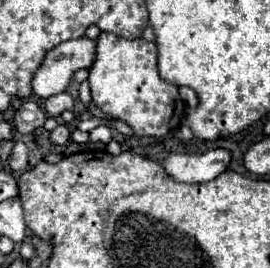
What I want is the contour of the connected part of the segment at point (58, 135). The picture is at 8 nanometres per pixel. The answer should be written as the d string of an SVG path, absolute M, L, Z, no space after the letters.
M60 123L54 131L50 131L50 141L54 145L66 145L68 139L70 139L70 131L68 131L68 127L64 123Z

